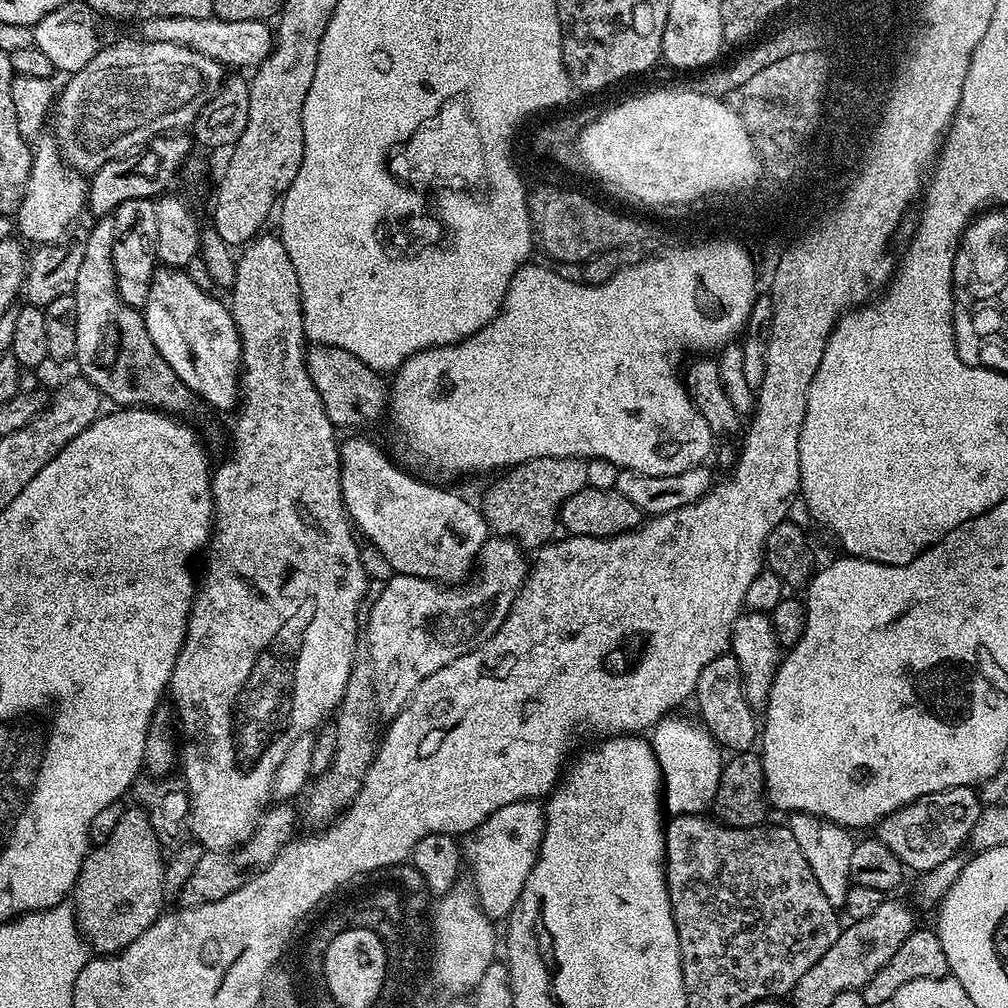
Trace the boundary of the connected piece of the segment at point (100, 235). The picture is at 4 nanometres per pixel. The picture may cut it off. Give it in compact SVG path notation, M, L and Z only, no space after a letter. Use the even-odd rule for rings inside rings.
M100 218L95 223L88 236L83 237L82 267L78 270L74 293L78 302L78 346L74 364L80 367L79 375L89 380L100 391L105 401L113 400L116 403L113 405L120 408L155 408L169 414L188 412L198 404L197 397L188 389L186 382L182 382L182 378L178 378L178 374L170 370L166 358L158 354L158 346L154 346L146 330L143 311L126 306L126 302L122 302L122 298L116 292L116 271L112 261L116 245L114 222L111 218Z

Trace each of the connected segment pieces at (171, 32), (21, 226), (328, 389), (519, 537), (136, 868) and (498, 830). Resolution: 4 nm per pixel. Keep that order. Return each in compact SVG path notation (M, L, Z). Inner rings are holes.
M154 18L153 20L145 19L144 25L141 26L139 35L145 40L153 40L154 42L174 42L175 44L185 44L186 47L192 48L196 52L206 54L210 58L214 58L222 66L233 64L233 69L244 70L240 68L255 69L256 65L261 64L266 57L272 53L274 43L274 32L265 21L251 20L250 22L226 22L225 20L217 20L209 18L199 20L198 18Z
M44 138L37 141L33 147L30 178L27 180L23 200L16 211L16 228L21 232L19 235L25 241L38 244L58 241L80 214L85 213L88 185L87 179L81 173L65 164L54 140Z
M312 346L307 349L308 373L322 398L322 406L337 429L364 430L367 424L385 415L388 407L389 385L381 373L374 371L366 362L354 358L341 348Z
M547 456L516 464L503 474L497 475L497 480L485 490L484 501L479 501L478 504L480 513L484 515L485 522L495 535L516 541L521 549L539 550L557 535L560 507L566 502L566 498L574 498L574 494L588 487L587 469L587 463L579 456Z
M128 806L125 807L122 818L118 818L118 826L114 826L114 834L110 834L106 842L95 845L84 857L70 903L76 913L76 926L80 929L80 935L97 953L121 952L162 914L162 909L165 907L164 899L166 899L164 891L166 860L163 855L160 857L160 852L162 853L162 846L158 842L158 834L154 834L154 826L150 826L147 812L139 806Z
M531 800L502 806L467 837L466 864L472 867L470 884L476 893L476 903L493 921L503 921L512 913L526 878L530 878L543 837L544 810Z

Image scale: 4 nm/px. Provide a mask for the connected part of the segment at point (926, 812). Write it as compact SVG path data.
M970 787L926 794L875 825L875 835L900 859L905 869L913 868L916 874L934 870L934 866L942 866L942 862L957 855L959 848L969 841L982 807L976 792L975 787Z

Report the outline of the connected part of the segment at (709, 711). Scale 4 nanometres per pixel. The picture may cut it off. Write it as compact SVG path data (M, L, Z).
M730 654L714 658L702 674L698 674L698 682L694 693L694 704L700 707L703 727L709 736L729 753L749 751L758 740L758 716L746 702L746 694L742 690L738 662Z

